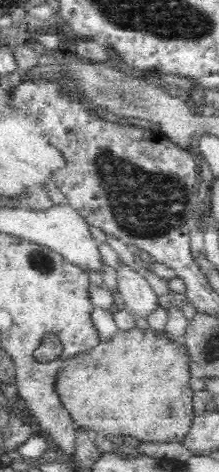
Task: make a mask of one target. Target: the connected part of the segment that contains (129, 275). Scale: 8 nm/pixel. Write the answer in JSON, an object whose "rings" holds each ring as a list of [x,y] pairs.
{"rings":[[[121,262],[121,267],[116,271],[118,291],[124,297],[124,307],[131,315],[138,315],[144,319],[160,307],[158,295],[155,294],[150,283],[139,275],[133,267]]]}

